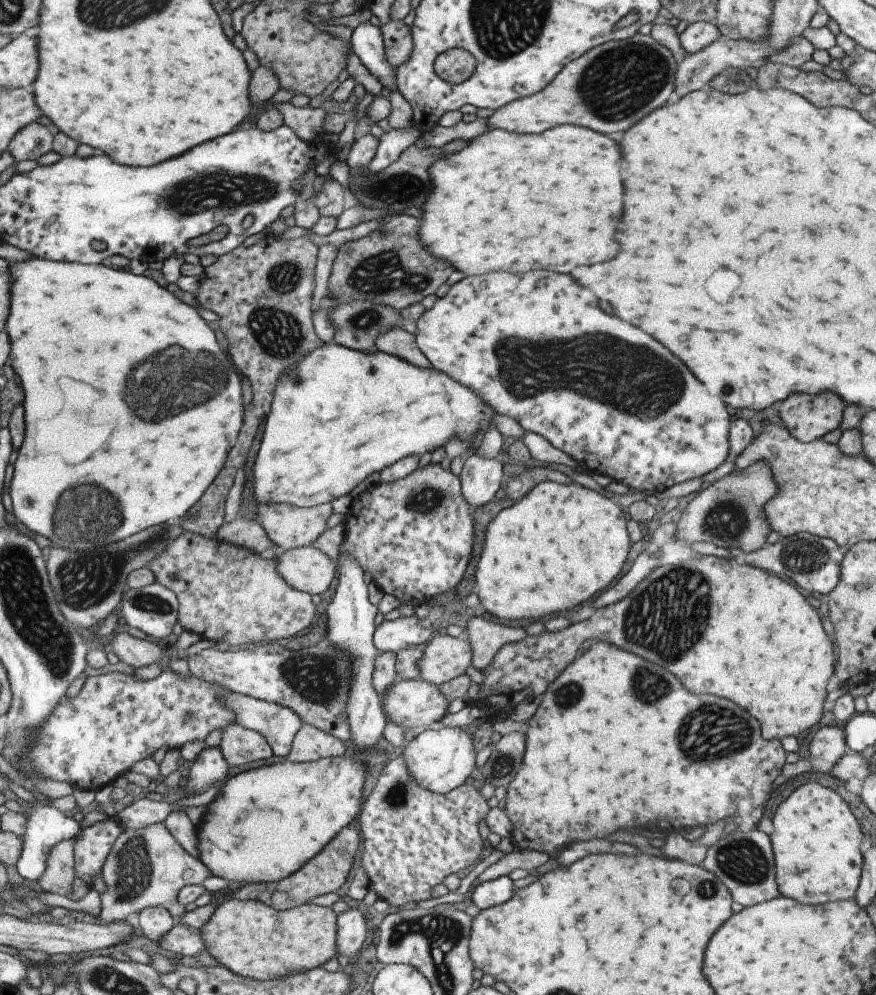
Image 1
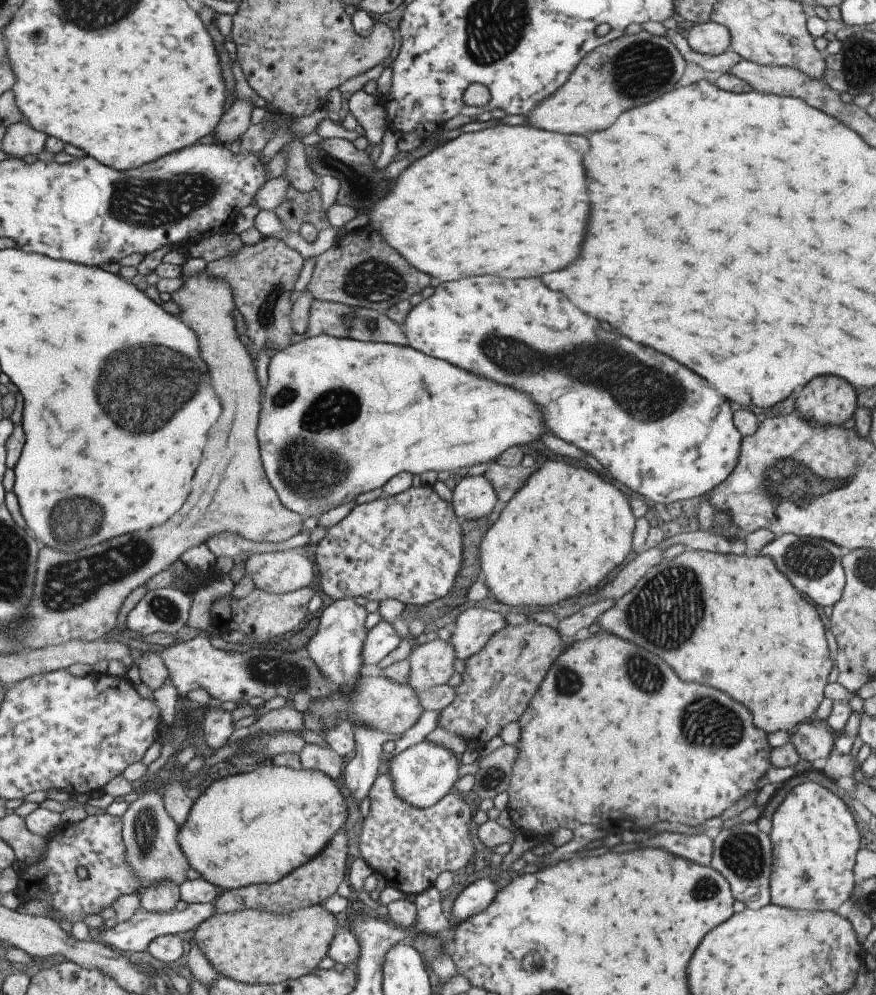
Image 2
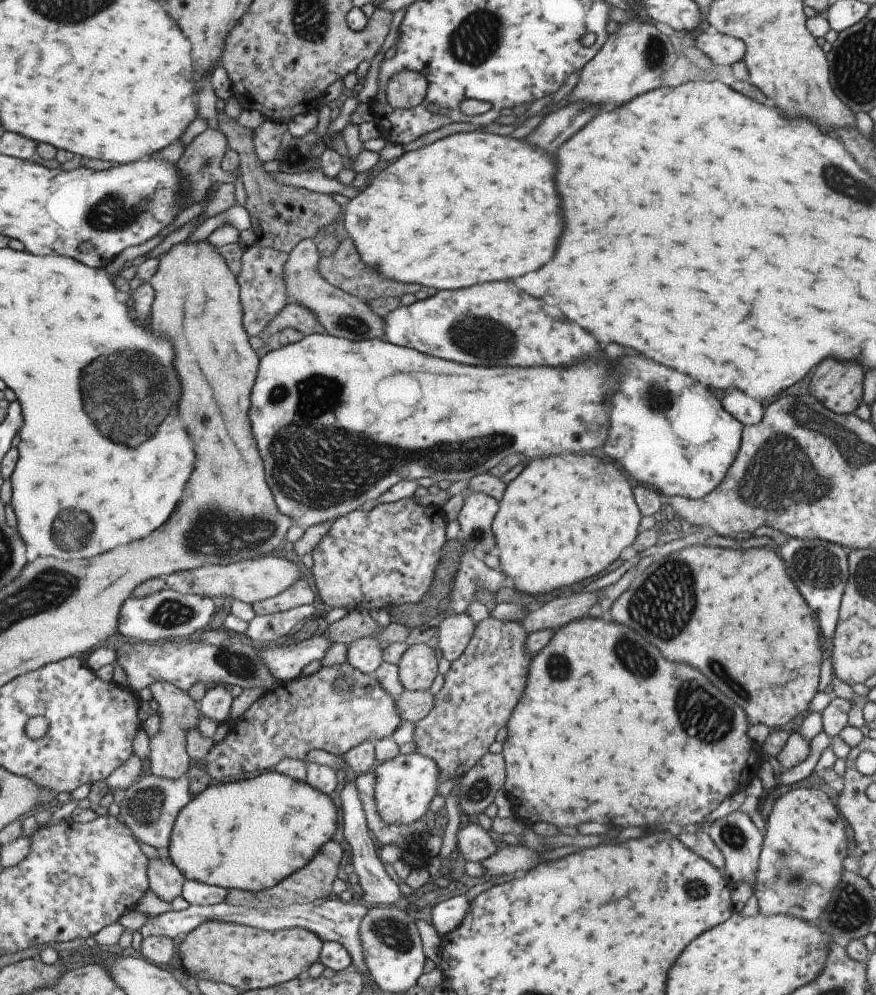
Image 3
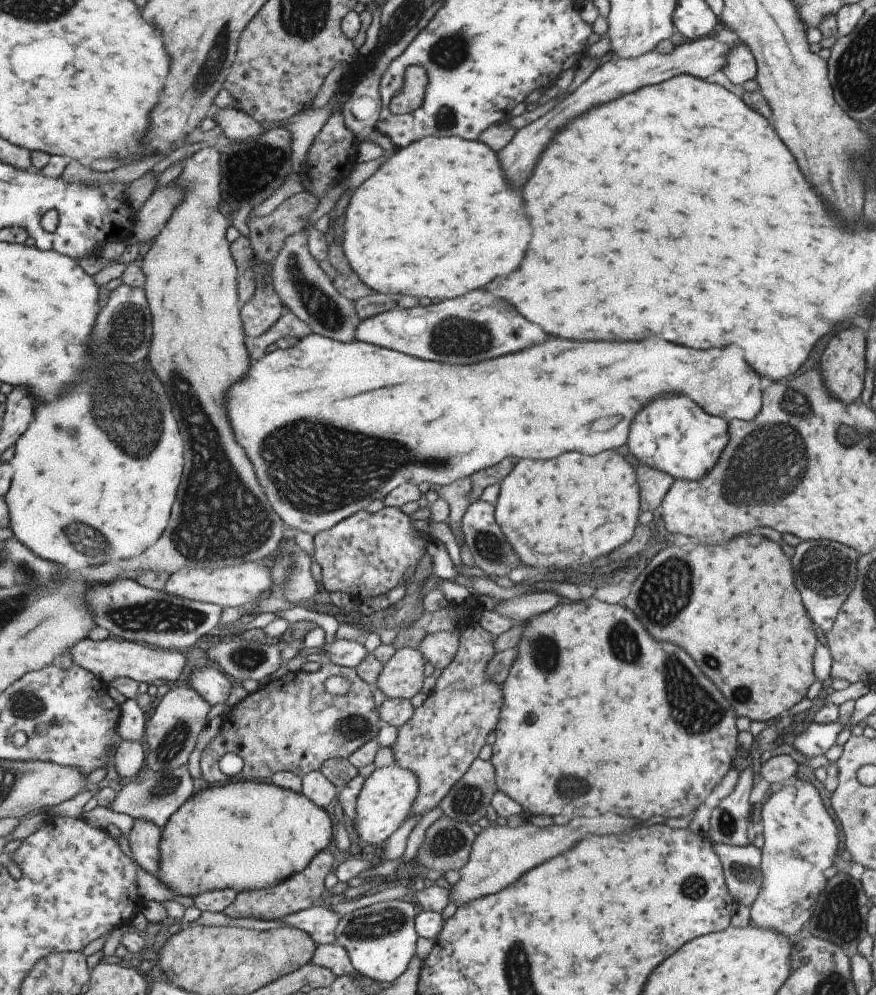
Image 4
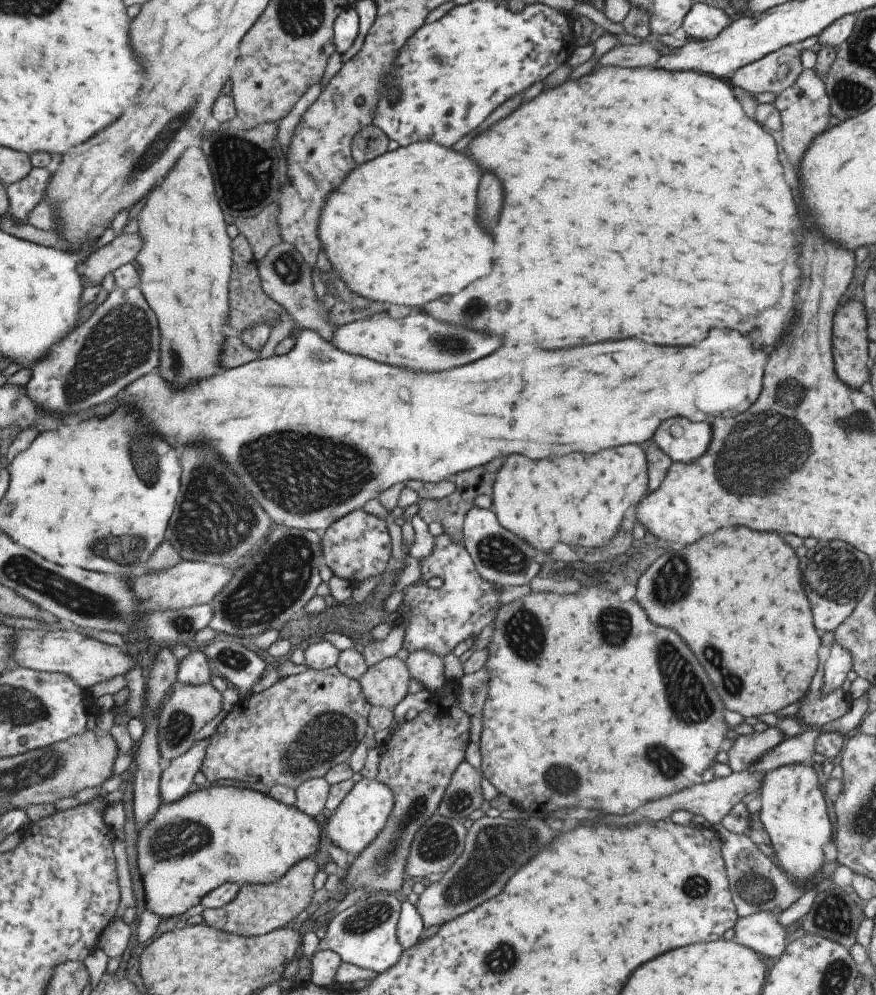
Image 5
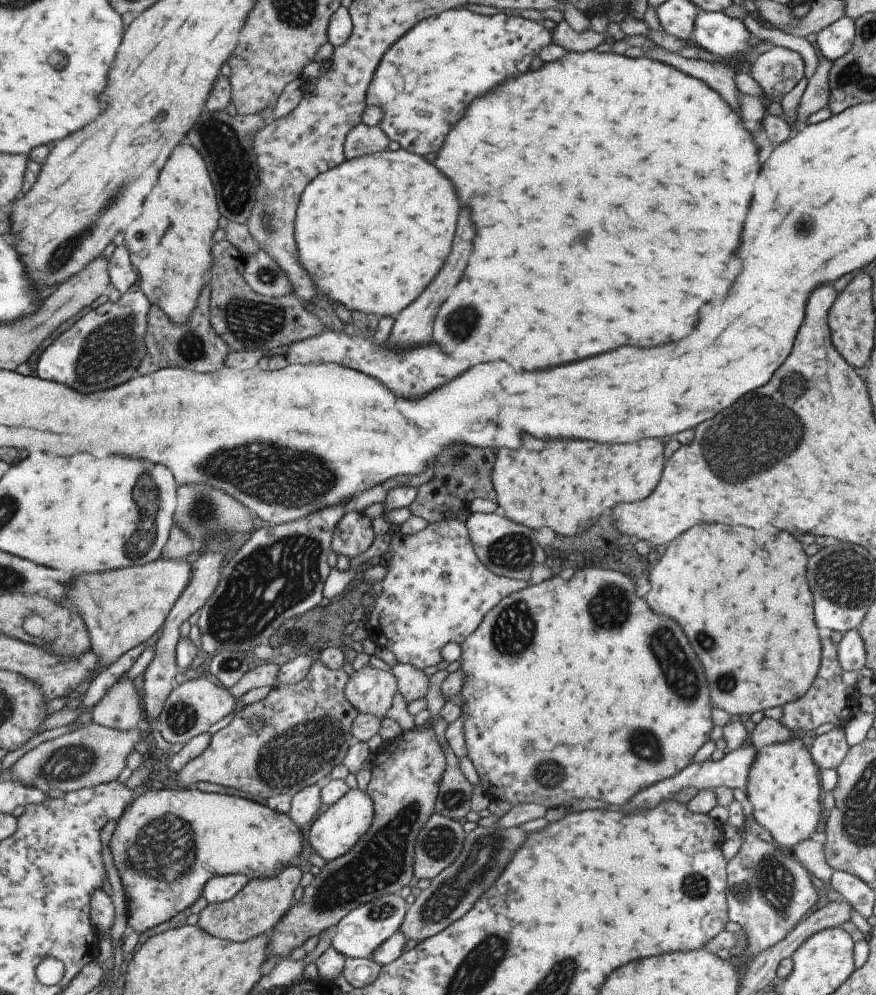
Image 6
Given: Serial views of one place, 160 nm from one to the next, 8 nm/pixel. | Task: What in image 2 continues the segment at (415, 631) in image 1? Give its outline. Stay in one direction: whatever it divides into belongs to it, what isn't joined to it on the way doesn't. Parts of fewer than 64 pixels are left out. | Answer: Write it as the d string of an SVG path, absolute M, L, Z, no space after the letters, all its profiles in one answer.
M381 619L373 627L366 630L362 642L362 664L374 666L377 671L377 664L391 652L401 638L391 627L391 621Z

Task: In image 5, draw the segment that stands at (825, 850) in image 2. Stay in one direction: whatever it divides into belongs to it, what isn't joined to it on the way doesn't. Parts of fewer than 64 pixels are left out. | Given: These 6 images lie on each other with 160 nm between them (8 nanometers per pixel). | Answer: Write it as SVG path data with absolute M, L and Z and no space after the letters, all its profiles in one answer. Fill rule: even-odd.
M791 763L767 771L760 780L758 797L761 804L758 811L759 820L763 824L763 833L769 837L774 862L792 881L803 884L804 880L809 878L813 884L819 878L821 865L825 862L823 846L831 840L831 832L823 794L817 785L811 763ZM762 910L760 913L753 913L751 916L746 916L743 919L737 918L736 923L732 926L734 942L761 954L769 962L775 962L778 956L781 956L785 946L785 942L783 941L785 932L783 931L783 927L777 924L777 920L775 920L778 914L778 911L768 913Z

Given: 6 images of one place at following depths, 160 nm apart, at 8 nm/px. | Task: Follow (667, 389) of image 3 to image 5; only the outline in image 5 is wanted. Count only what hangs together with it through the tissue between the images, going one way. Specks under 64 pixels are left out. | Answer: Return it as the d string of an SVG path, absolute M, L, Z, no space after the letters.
M671 418L657 428L653 442L672 462L688 463L705 452L711 438L710 424L693 424L683 418Z

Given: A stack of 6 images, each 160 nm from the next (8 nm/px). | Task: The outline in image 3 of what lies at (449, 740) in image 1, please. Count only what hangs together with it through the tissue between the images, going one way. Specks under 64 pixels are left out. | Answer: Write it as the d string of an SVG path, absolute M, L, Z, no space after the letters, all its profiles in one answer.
M417 753L398 754L381 762L374 770L373 804L379 818L389 825L410 825L427 812L427 806L439 784L438 770L433 760Z

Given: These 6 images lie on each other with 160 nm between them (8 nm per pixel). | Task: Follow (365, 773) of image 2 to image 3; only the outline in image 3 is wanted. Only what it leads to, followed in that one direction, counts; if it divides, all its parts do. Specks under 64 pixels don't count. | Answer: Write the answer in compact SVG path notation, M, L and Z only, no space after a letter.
M349 774L346 784L341 790L339 806L341 806L341 822L343 822L343 838L351 848L351 860L354 873L358 878L358 885L362 892L362 899L367 904L377 905L393 905L399 899L399 888L393 880L385 873L378 857L375 855L375 846L373 840L369 838L368 828L366 827L366 818L354 787L354 775Z

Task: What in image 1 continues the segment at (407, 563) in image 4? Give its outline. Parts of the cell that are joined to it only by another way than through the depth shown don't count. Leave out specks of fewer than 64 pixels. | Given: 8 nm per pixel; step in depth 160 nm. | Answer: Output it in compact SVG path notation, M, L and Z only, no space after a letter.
M427 464L399 480L374 484L353 499L348 508L349 518L343 524L344 537L338 550L354 556L362 572L369 572L370 580L383 594L394 596L401 603L417 606L427 598L452 591L461 580L473 542L470 512L460 493L458 476L453 476L439 465Z

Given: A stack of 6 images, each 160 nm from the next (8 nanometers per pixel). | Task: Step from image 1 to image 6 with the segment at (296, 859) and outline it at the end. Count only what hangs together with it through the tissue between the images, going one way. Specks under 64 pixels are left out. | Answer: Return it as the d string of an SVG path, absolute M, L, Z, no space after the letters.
M151 788L124 808L109 838L126 898L127 926L141 934L164 923L193 904L213 876L243 874L249 880L273 876L299 854L301 840L299 827L267 805L195 788Z

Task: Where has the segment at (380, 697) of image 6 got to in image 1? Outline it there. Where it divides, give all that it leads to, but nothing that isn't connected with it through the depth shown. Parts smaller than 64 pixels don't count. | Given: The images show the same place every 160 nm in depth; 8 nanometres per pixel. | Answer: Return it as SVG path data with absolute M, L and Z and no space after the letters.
M434 635L422 645L422 655L418 660L419 678L429 684L439 686L451 678L464 674L465 668L471 665L471 649L467 638L463 635L453 638L449 635Z

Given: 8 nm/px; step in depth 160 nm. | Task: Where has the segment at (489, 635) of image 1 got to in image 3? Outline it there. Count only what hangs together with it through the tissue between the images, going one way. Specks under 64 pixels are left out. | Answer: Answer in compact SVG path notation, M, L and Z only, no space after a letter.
M450 612L436 629L437 636L431 644L437 645L441 657L447 662L453 662L463 652L466 642L469 642L474 629L465 612L456 614Z

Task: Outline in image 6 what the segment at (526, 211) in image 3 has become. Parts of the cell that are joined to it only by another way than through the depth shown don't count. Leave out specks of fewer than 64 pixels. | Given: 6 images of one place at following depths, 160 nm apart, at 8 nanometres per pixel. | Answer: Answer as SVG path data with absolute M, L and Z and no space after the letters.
M399 148L345 159L312 178L299 197L292 222L296 259L314 284L316 295L350 311L394 317L419 296L447 258L457 212L457 198L449 182L419 155Z

